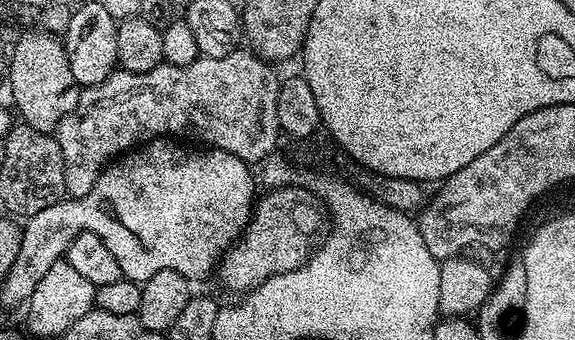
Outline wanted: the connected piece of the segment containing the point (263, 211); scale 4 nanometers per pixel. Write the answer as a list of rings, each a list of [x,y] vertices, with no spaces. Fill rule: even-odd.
[[[289,185],[261,194],[243,235],[220,260],[218,276],[232,291],[247,293],[270,277],[301,267],[326,231],[326,208],[315,190]],[[325,223],[325,227],[324,227]],[[317,238],[317,239],[316,239]]]

